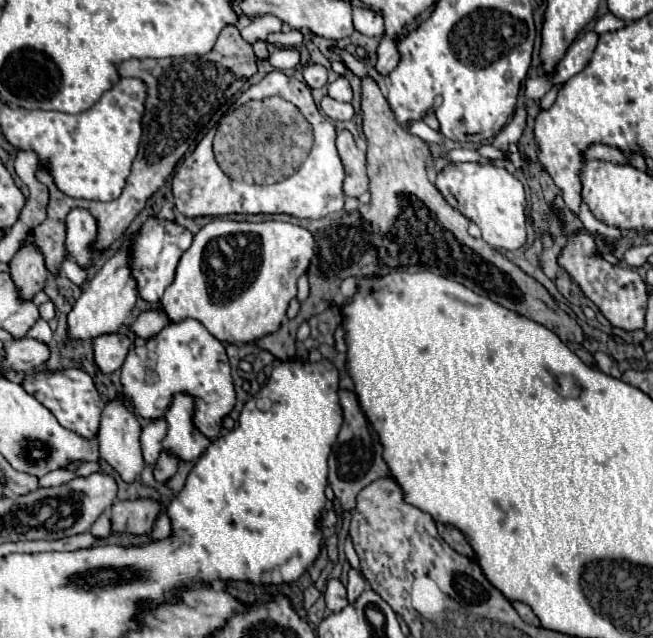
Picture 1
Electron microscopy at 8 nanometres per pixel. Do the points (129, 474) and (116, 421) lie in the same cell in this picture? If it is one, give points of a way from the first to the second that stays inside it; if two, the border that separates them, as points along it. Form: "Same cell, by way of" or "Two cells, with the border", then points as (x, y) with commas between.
Same cell, by way of (122, 454), (119, 434)

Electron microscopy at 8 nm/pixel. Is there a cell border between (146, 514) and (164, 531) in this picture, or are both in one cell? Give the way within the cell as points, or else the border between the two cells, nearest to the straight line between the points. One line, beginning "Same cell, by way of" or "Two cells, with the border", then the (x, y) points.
Two cells, with the border (146, 537), (146, 534), (153, 528), (153, 525), (155, 524), (157, 517), (160, 515), (160, 512), (162, 512)

